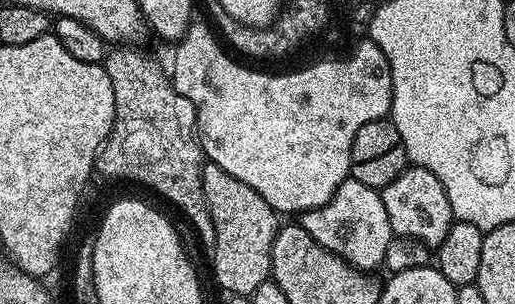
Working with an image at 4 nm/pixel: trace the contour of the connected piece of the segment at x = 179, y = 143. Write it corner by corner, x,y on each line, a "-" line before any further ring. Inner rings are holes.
121,44
110,49
105,55
104,67
111,76
111,88
115,88
115,120
113,131
97,153
96,173
105,178
122,178
125,182
142,182
149,190
154,190
161,198
166,198
173,206
185,213
185,218
197,229
205,248
215,244
215,224
203,196
201,167
203,151
197,135
197,109
173,87
173,79
149,54
137,50
136,45

